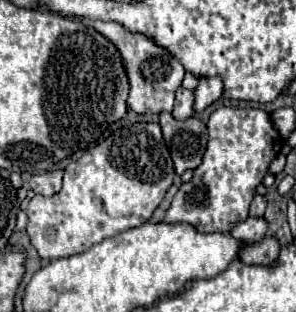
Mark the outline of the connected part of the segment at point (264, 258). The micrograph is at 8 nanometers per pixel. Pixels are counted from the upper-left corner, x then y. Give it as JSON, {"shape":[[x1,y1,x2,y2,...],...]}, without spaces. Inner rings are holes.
{"shape":[[263,238,259,244,245,248,239,258,247,264,273,264,278,258,280,245,277,238]]}

